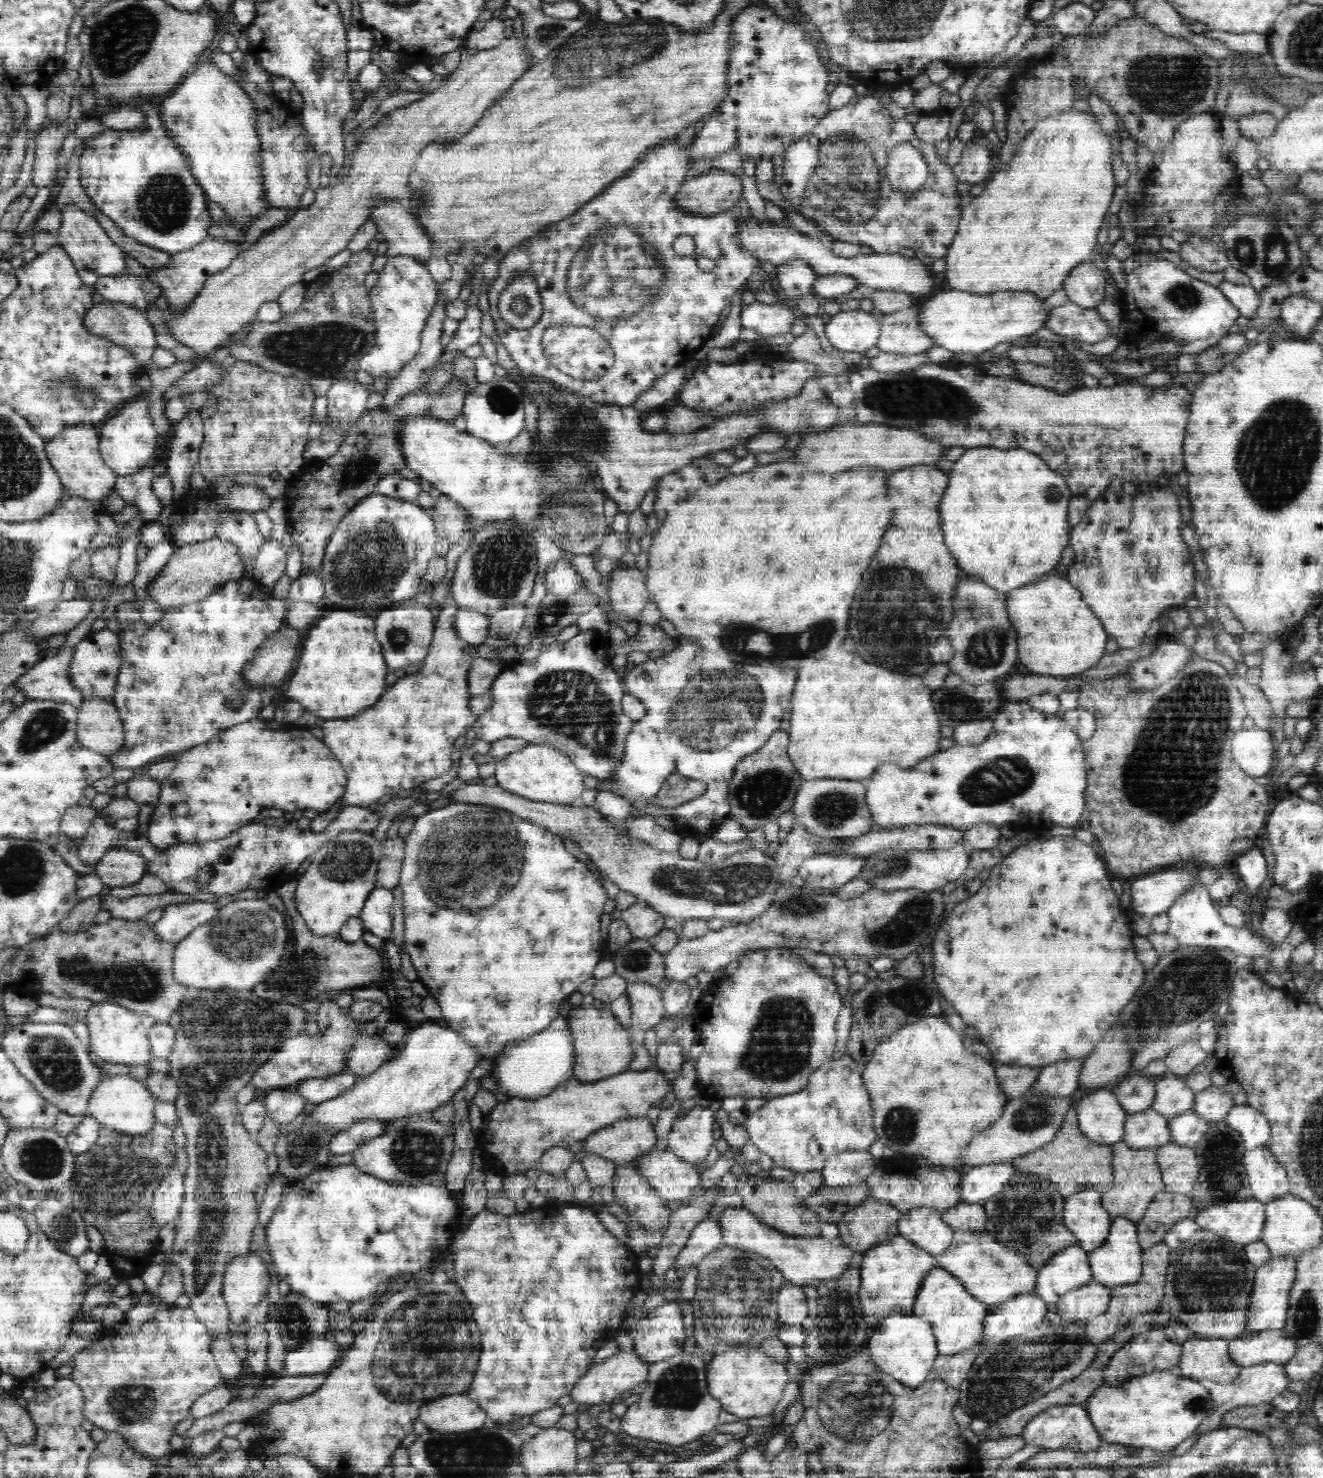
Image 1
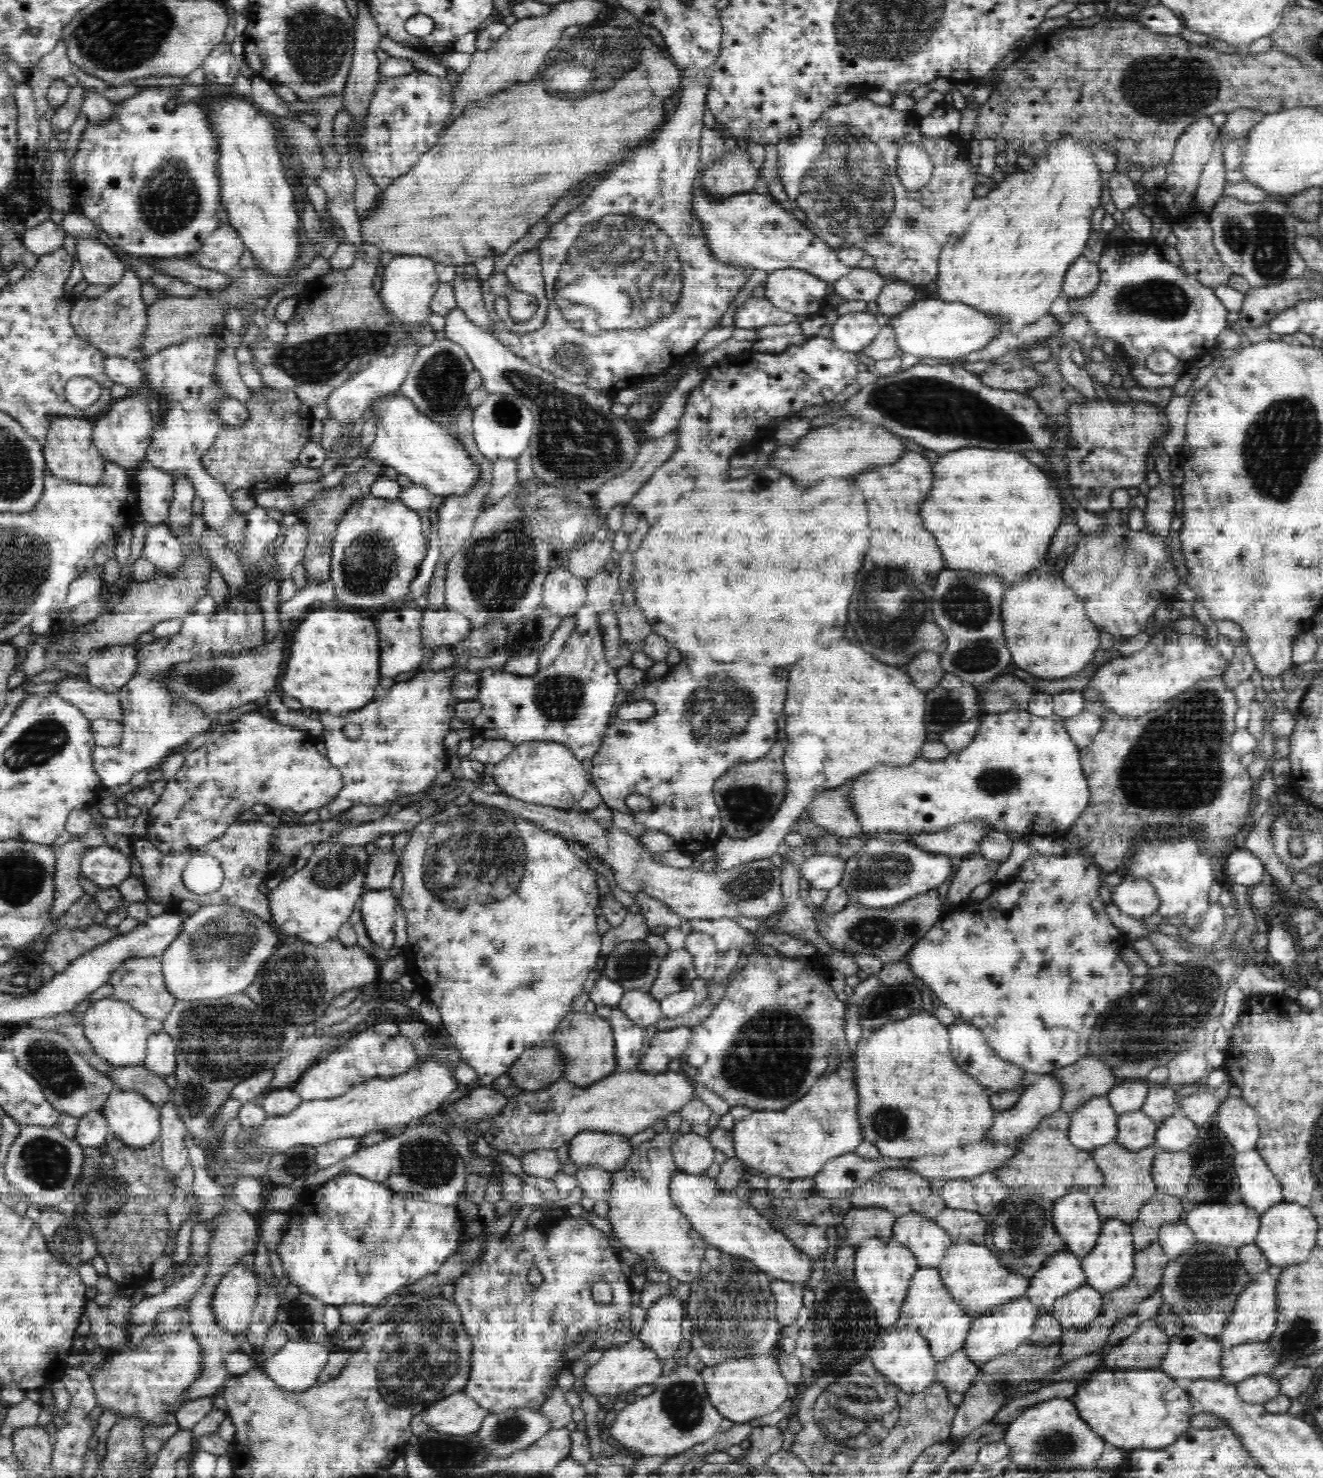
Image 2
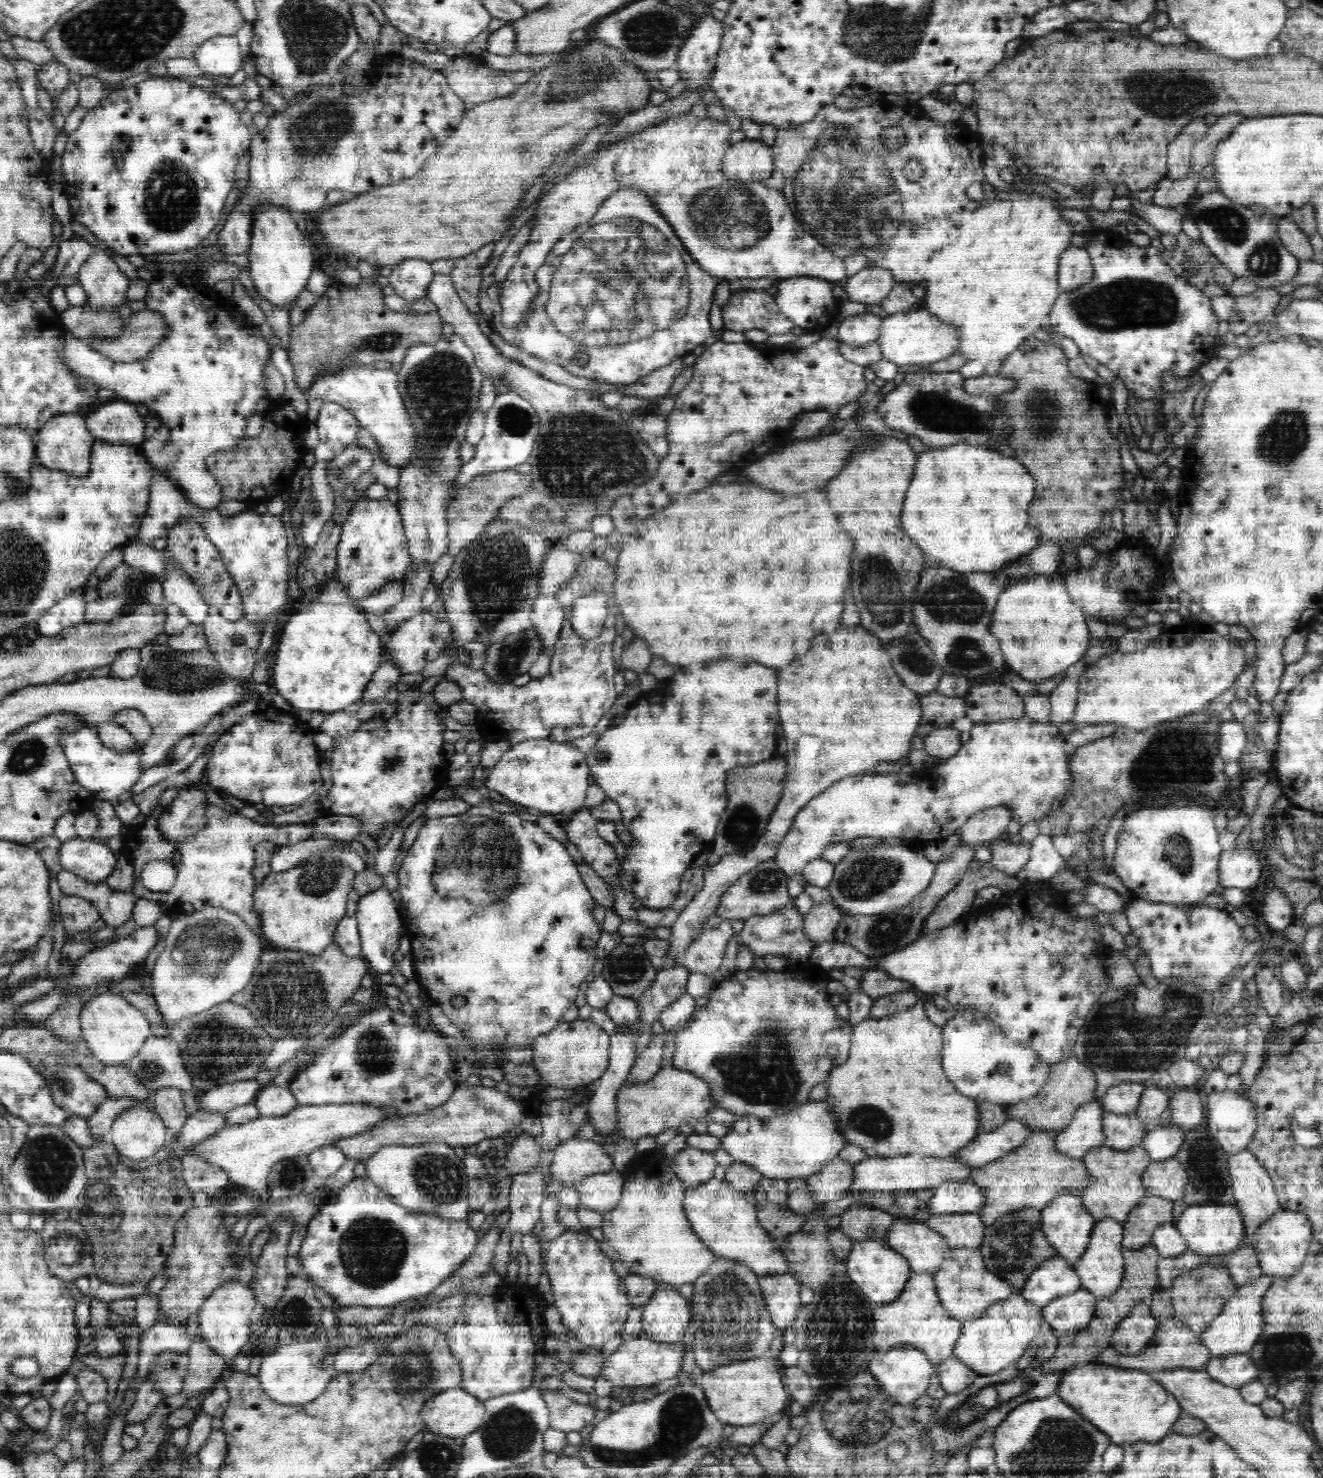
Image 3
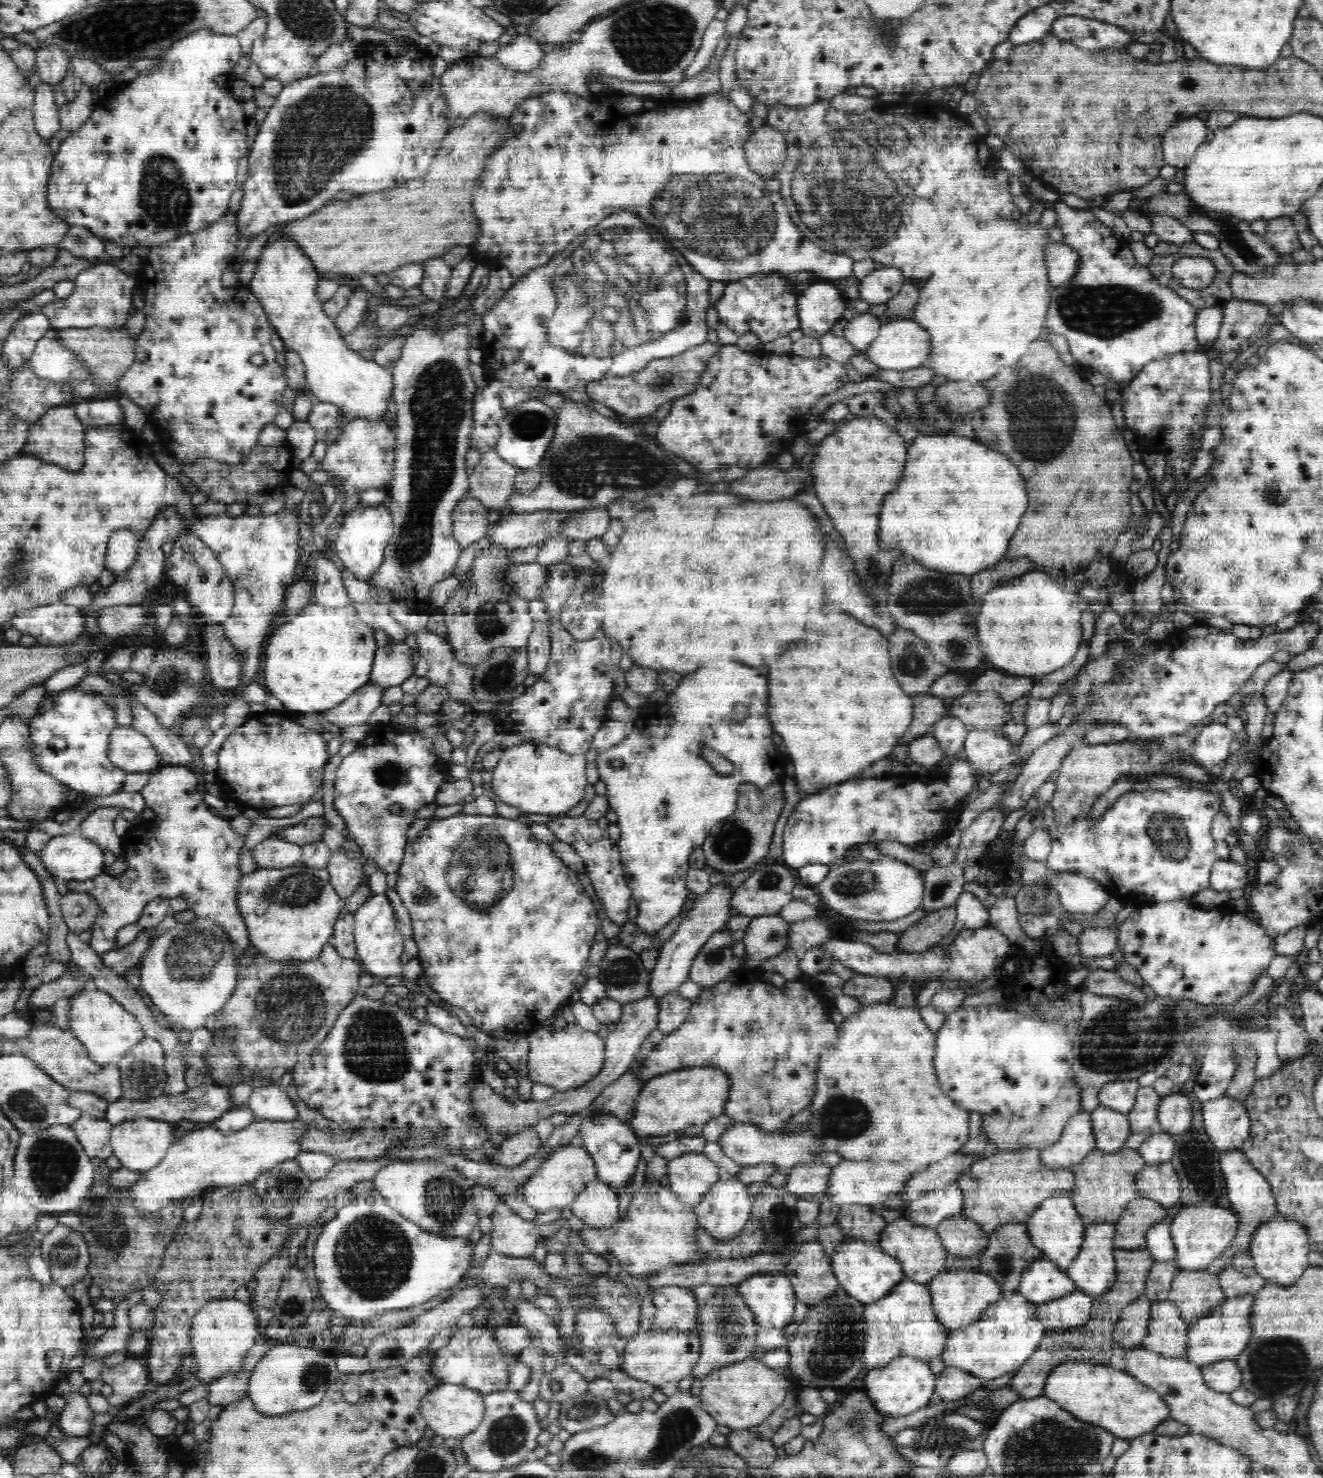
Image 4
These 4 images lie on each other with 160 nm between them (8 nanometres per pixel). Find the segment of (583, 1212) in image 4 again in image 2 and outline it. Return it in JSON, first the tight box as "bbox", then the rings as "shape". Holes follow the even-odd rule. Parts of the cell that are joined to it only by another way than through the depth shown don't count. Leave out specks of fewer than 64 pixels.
{"bbox":[575,1165,613,1202],"shape":[[[589,1165],[578,1169],[575,1177],[578,1186],[584,1192],[584,1196],[596,1202],[598,1200],[609,1200],[613,1182],[612,1175],[612,1172],[598,1165]]]}

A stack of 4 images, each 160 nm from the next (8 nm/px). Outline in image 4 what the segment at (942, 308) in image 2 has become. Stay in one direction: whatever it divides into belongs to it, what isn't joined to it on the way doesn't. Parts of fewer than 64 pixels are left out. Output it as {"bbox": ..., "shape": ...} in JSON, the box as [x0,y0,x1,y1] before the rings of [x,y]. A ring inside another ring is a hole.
{"bbox":[864,318,931,370],"shape":[[[910,318],[883,323],[878,336],[864,351],[878,368],[908,370],[922,366],[931,354],[931,336]]]}

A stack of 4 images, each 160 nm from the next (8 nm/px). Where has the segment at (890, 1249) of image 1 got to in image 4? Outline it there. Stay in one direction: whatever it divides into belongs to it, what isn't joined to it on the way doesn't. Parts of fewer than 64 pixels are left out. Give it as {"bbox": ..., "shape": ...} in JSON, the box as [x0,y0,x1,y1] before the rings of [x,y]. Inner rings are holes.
{"bbox":[830,1239,905,1305],"shape":[[[846,1239],[830,1254],[833,1272],[841,1286],[852,1298],[865,1305],[876,1302],[896,1288],[905,1278],[903,1264],[890,1256],[878,1244],[862,1239]]]}

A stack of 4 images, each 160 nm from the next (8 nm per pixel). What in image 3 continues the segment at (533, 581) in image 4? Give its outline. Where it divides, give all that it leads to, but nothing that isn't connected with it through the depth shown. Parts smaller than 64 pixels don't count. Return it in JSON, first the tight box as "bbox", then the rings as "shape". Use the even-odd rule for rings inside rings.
{"bbox":[538,545,588,595],"shape":[[[565,545],[552,546],[540,569],[538,580],[540,595],[557,593],[560,586],[576,572],[578,565],[588,552],[576,554],[570,552]]]}

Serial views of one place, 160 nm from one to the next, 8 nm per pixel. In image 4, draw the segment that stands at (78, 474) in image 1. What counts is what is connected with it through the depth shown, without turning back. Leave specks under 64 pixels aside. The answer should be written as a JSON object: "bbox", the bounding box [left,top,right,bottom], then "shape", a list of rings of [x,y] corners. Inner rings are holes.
{"bbox":[22,407,86,472],"shape":[[[75,407],[53,408],[38,422],[29,425],[27,444],[22,452],[45,463],[57,464],[70,472],[78,472],[85,463],[85,432],[86,428],[77,416]]]}

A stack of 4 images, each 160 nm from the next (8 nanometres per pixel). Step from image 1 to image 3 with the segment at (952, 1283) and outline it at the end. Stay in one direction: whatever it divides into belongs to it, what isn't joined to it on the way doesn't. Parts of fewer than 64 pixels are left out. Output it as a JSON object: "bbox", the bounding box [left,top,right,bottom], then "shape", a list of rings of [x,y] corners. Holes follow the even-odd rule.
{"bbox":[873,1272,963,1366],"shape":[[[912,1272],[904,1290],[891,1303],[877,1305],[873,1310],[873,1343],[876,1353],[889,1352],[896,1344],[911,1344],[926,1353],[935,1366],[952,1357],[963,1323],[944,1310],[933,1273]]]}

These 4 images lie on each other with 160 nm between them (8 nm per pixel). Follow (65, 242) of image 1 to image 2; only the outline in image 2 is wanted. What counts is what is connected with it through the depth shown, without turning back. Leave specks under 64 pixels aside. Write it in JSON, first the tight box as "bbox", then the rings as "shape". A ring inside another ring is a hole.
{"bbox":[76,238,128,287],"shape":[[[76,238],[76,258],[83,270],[83,279],[88,284],[113,287],[120,282],[128,266],[100,240]]]}

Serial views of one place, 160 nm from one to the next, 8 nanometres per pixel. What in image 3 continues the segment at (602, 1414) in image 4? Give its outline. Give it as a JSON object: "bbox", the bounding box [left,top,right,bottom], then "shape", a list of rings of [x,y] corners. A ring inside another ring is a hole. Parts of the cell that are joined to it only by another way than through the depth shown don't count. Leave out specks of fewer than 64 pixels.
{"bbox":[542,1389,596,1433],"shape":[[[556,1389],[546,1391],[542,1398],[549,1410],[550,1426],[556,1430],[566,1433],[581,1431],[596,1416],[594,1403],[576,1403]]]}

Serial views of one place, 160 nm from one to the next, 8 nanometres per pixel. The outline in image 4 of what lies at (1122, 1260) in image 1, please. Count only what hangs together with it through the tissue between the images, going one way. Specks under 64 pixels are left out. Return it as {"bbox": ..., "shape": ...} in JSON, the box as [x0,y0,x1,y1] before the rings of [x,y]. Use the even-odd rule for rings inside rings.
{"bbox":[1067,1223,1117,1295],"shape":[[[1094,1223],[1087,1225],[1083,1238],[1083,1245],[1076,1258],[1067,1268],[1067,1275],[1075,1281],[1078,1291],[1088,1295],[1103,1295],[1115,1283],[1117,1268],[1115,1263],[1115,1235],[1114,1223]]]}

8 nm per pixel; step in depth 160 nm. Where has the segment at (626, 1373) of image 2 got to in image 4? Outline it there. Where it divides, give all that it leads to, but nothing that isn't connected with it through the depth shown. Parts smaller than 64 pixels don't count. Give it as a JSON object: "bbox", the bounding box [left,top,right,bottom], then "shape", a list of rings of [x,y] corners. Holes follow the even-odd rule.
{"bbox":[620,1331,700,1387],"shape":[[[691,1331],[636,1332],[628,1340],[624,1355],[620,1358],[620,1370],[642,1382],[660,1387],[666,1382],[676,1382],[693,1372],[700,1359],[700,1333]]]}

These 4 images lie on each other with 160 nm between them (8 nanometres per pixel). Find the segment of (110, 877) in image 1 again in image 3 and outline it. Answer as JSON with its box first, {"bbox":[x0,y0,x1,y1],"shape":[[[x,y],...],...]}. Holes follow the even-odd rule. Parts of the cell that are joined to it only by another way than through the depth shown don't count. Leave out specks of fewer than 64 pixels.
{"bbox":[58,837,119,883],"shape":[[[76,837],[60,846],[58,853],[58,860],[62,865],[62,871],[68,870],[73,872],[75,876],[86,880],[87,882],[100,883],[105,882],[106,878],[112,874],[114,866],[116,866],[116,859],[119,853],[112,852],[110,847],[107,847],[102,842],[94,841],[92,839],[81,839]]]}

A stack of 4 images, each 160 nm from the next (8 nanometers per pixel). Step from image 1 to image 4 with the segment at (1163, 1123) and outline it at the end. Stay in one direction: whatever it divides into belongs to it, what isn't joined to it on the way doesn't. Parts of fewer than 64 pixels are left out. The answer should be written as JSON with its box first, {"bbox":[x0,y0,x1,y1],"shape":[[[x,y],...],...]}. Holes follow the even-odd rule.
{"bbox":[1091,1106,1132,1153],"shape":[[[1101,1106],[1091,1114],[1096,1149],[1104,1153],[1122,1150],[1127,1138],[1132,1134],[1128,1116]]]}

